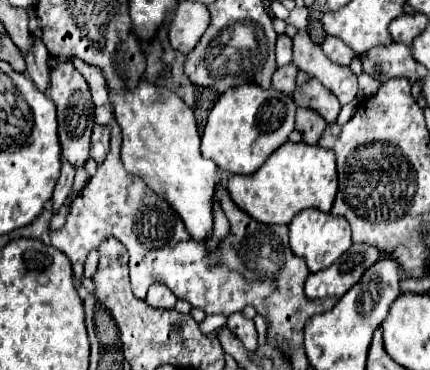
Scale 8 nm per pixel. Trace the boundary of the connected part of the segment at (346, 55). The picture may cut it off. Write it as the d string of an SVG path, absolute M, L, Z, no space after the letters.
M326 36L326 40L322 42L322 50L326 52L326 56L328 56L332 62L344 64L344 66L348 66L350 60L356 56L356 54L352 52L352 48L348 48L348 46L346 46L340 38L336 38L336 36Z

